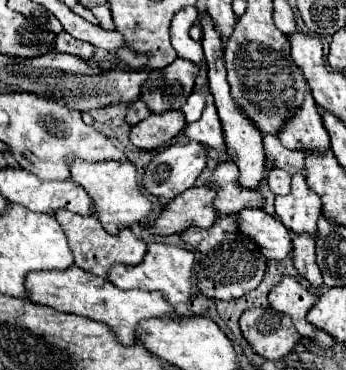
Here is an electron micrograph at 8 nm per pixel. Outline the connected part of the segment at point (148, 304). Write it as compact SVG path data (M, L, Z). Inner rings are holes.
M71 266L67 270L47 270L47 272L29 272L27 274L27 298L31 302L55 308L67 314L79 314L97 322L103 322L111 328L117 340L125 346L137 342L135 328L139 320L145 318L161 318L161 316L177 316L175 308L161 296L161 292L145 292L145 290L121 290L113 286L109 280L95 276L91 272L81 270L79 266Z

